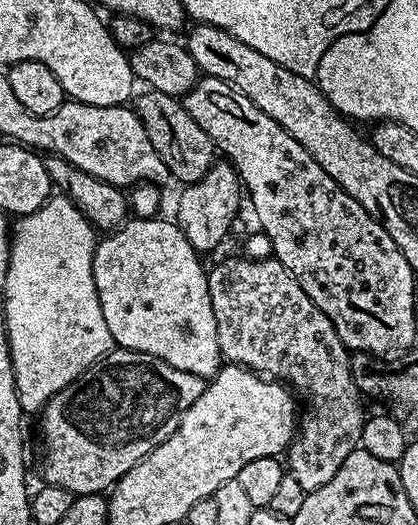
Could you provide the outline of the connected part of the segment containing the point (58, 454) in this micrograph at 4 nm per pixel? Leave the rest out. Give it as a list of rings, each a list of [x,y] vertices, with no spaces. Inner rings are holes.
[[[112,348],[106,356],[96,360],[80,378],[73,380],[65,388],[61,388],[61,392],[57,392],[43,405],[41,411],[43,419],[39,422],[39,430],[43,433],[43,450],[47,455],[43,458],[42,481],[48,486],[69,488],[69,492],[73,492],[76,496],[103,494],[110,491],[115,483],[121,480],[121,476],[125,476],[125,472],[129,472],[129,468],[133,468],[133,464],[137,464],[145,456],[149,456],[149,452],[153,452],[153,448],[157,448],[157,444],[169,440],[169,436],[173,436],[173,432],[179,430],[181,416],[185,416],[185,412],[189,412],[189,408],[193,408],[193,400],[197,400],[197,396],[201,396],[204,385],[204,379],[193,376],[189,372],[181,372],[181,368],[173,368],[173,364],[165,364],[165,360],[161,360],[157,356],[149,356],[145,352],[137,352],[136,350]]]

